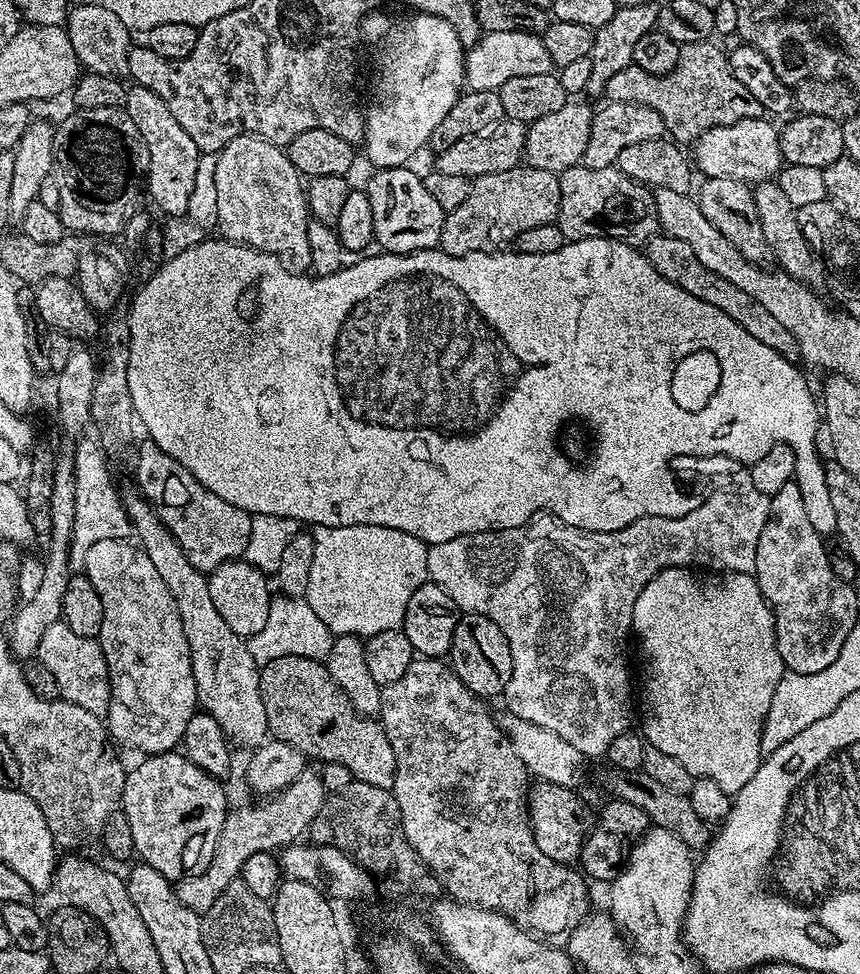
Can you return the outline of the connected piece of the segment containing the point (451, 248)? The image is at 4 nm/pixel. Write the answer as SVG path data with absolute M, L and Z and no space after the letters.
M517 166L498 174L482 174L472 180L472 189L458 210L444 217L439 251L451 256L507 249L518 234L533 226L555 224L560 209L560 177L550 170Z

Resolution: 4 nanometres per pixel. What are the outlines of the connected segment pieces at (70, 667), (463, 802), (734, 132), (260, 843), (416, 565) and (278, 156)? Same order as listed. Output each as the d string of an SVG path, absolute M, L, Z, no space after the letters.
M57 622L42 634L38 659L50 669L50 674L54 674L63 699L74 706L82 706L82 710L90 710L95 716L103 717L107 713L112 695L108 685L108 667L99 639L74 634L70 626Z
M413 658L410 667L406 669L406 674L402 674L402 678L398 678L398 682L383 685L378 719L386 730L386 738L390 738L390 746L394 746L396 755L396 777L391 789L398 802L404 837L410 842L410 846L414 846L414 850L424 860L424 865L434 873L441 885L447 891L449 888L452 891L449 893L454 894L455 899L459 900L461 904L477 904L479 908L489 908L495 912L501 912L503 916L509 916L525 932L533 933L540 938L556 938L552 936L560 935L563 937L573 928L577 928L584 917L589 915L588 888L584 885L585 877L575 867L554 862L554 858L546 858L546 854L542 854L542 850L538 850L538 842L534 842L532 824L528 820L526 789L530 784L530 773L522 762L522 758L518 758L518 754L514 752L514 746L503 728L500 727L497 717L483 712L480 704L482 704L481 697L475 696L458 679L451 667L440 658Z
M771 119L739 120L706 130L694 142L695 167L699 171L701 168L705 172L703 175L708 178L732 178L745 182L771 181L782 167L782 157L777 125L772 125L768 120Z
M305 766L302 774L294 778L290 786L275 793L271 798L260 802L257 808L233 807L222 822L222 834L218 834L218 846L214 846L214 858L210 866L197 876L191 876L185 880L175 881L176 896L190 910L198 913L206 913L214 902L240 875L242 866L254 854L259 852L275 853L287 844L295 844L300 836L309 831L318 818L318 810L322 810L326 799L324 790L324 773L319 767Z
M365 524L342 526L341 528L317 527L312 536L312 541L314 542L314 562L310 566L310 582L308 583L306 599L309 606L314 610L314 614L318 614L318 618L322 618L322 622L333 634L336 636L367 638L378 634L382 630L403 629L406 602L410 602L410 594L414 594L414 590L418 590L418 586L422 586L428 580L426 558L428 557L429 545L422 543L418 538L414 538L414 534L406 534L402 530L394 530L386 526L366 526Z
M245 134L230 141L221 152L215 153L215 158L219 235L233 244L246 244L250 248L257 248L259 252L281 257L297 269L307 269L311 265L311 256L310 241L306 236L306 226L310 219L306 184L299 170L290 162L287 151L281 145L271 144L260 136Z

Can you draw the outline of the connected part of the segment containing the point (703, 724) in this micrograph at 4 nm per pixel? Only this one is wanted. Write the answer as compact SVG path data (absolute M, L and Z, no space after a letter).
M667 568L662 570L638 594L638 602L634 602L634 618L632 619L632 636L640 639L640 652L644 655L644 730L642 736L649 744L653 744L662 754L670 754L670 758L678 758L682 766L692 777L710 778L722 786L729 794L735 794L754 778L754 770L758 770L762 753L760 739L764 729L764 716L770 714L770 698L774 698L774 690L778 690L778 682L786 671L776 645L776 619L772 617L772 608L762 594L755 575L746 572L722 572L719 574L701 574L691 568Z

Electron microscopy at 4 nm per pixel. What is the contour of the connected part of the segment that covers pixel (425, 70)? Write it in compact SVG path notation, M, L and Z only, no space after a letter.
M373 10L364 17L364 21L360 24L360 36L366 43L372 47L372 64L376 67L376 81L372 84L372 101L366 104L366 115L364 117L364 138L362 148L368 151L368 160L373 165L373 169L381 168L403 168L409 163L408 159L419 150L420 147L427 145L431 141L434 129L437 128L438 122L442 122L442 118L446 118L446 114L450 114L450 106L454 106L456 99L462 95L462 89L465 87L464 79L464 62L466 45L460 41L458 34L454 30L454 26L450 26L450 22L446 22L446 18L438 18L434 14L426 14L425 12L413 11L412 16L387 16L387 11Z

